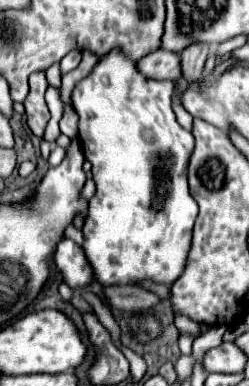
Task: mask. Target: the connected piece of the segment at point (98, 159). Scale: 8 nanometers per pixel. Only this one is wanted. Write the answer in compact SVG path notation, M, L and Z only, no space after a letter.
M118 49L100 57L90 75L78 81L72 91L72 107L78 113L78 139L84 157L92 163L96 183L96 195L88 203L88 217L82 227L86 237L84 253L102 285L138 285L142 281L172 285L186 269L192 227L198 215L198 205L188 191L186 179L194 137L178 125L172 111L172 93L172 81L144 77L136 61Z

